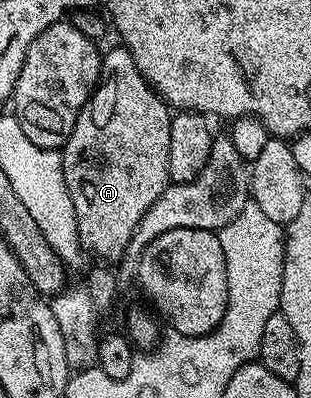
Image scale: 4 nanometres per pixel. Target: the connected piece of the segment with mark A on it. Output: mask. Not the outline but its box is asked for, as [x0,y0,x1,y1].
[60,44,171,264]

